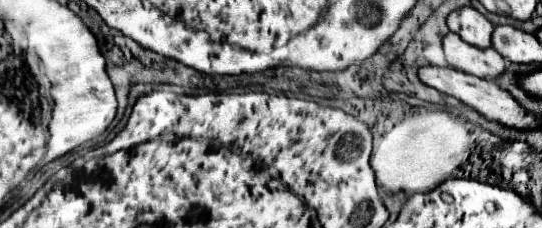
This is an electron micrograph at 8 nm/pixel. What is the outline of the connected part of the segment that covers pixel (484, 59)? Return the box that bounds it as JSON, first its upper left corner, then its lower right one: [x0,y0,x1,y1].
[443,33,505,79]

